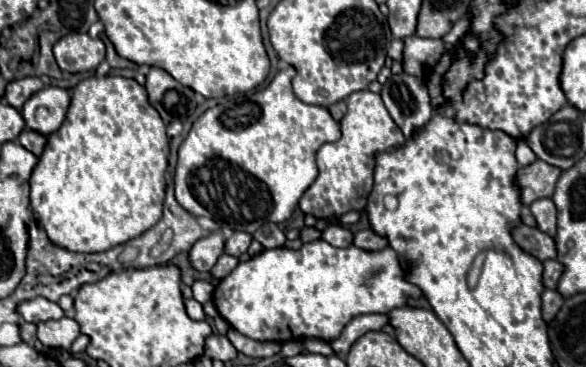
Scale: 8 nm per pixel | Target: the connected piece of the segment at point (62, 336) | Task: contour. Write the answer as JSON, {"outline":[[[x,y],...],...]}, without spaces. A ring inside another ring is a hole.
{"outline":[[[68,316],[60,320],[46,320],[38,322],[38,340],[48,348],[64,348],[70,350],[72,342],[80,334],[80,326],[76,332],[76,322]]]}

